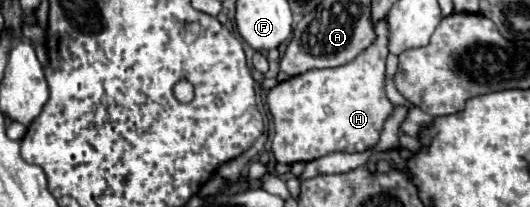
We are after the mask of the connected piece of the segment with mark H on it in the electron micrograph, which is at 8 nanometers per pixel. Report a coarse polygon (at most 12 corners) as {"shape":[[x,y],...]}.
{"shape":[[386,19],[352,63],[268,91],[278,163],[378,143]]}

